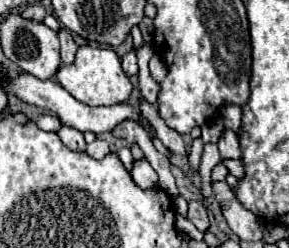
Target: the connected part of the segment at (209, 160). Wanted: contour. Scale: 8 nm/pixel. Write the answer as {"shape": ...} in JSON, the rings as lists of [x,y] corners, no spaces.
{"shape":[[[205,144],[205,150],[203,150],[203,160],[201,160],[201,193],[203,195],[213,196],[212,180],[211,180],[211,168],[215,164],[221,162],[221,156],[219,156],[219,150],[215,144]]]}

